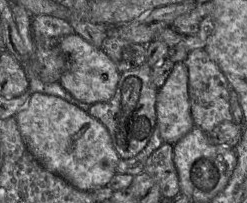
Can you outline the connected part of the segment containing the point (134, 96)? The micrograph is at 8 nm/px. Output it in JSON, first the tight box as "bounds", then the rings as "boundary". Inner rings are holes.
{"bounds":[88,62,158,159],"boundary":[[[145,62],[136,69],[121,73],[114,96],[106,102],[92,104],[88,111],[107,128],[120,159],[130,159],[140,153],[156,126],[158,89],[151,81],[151,72],[152,68]]]}

